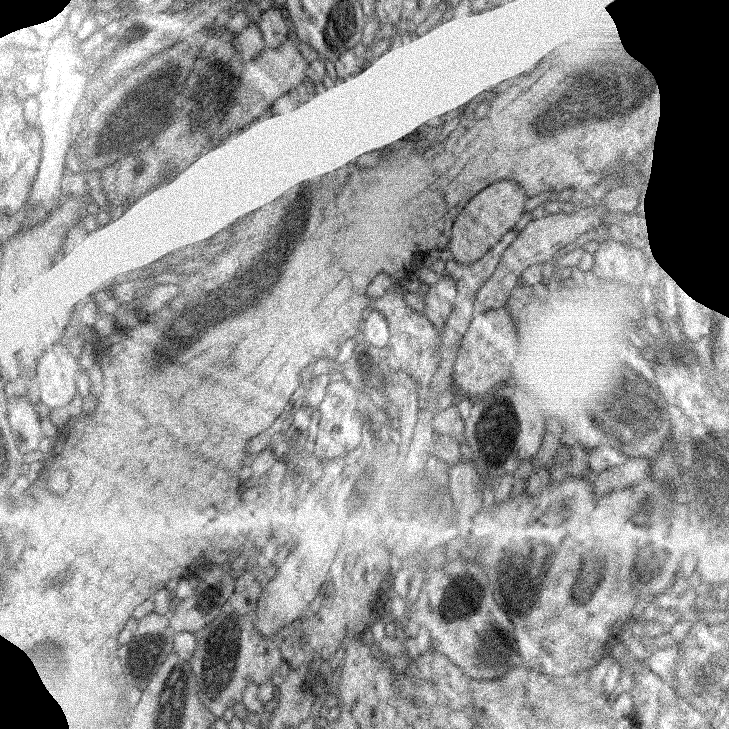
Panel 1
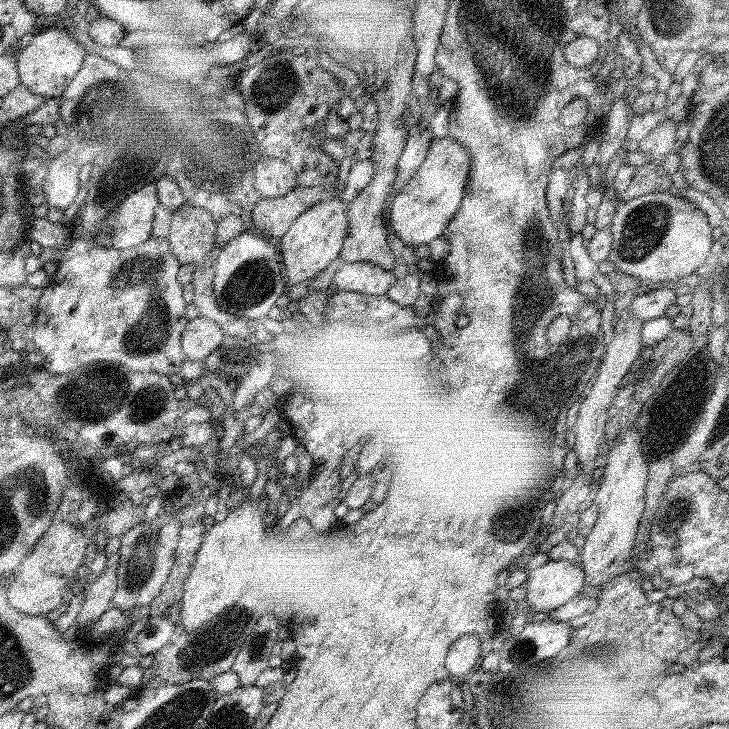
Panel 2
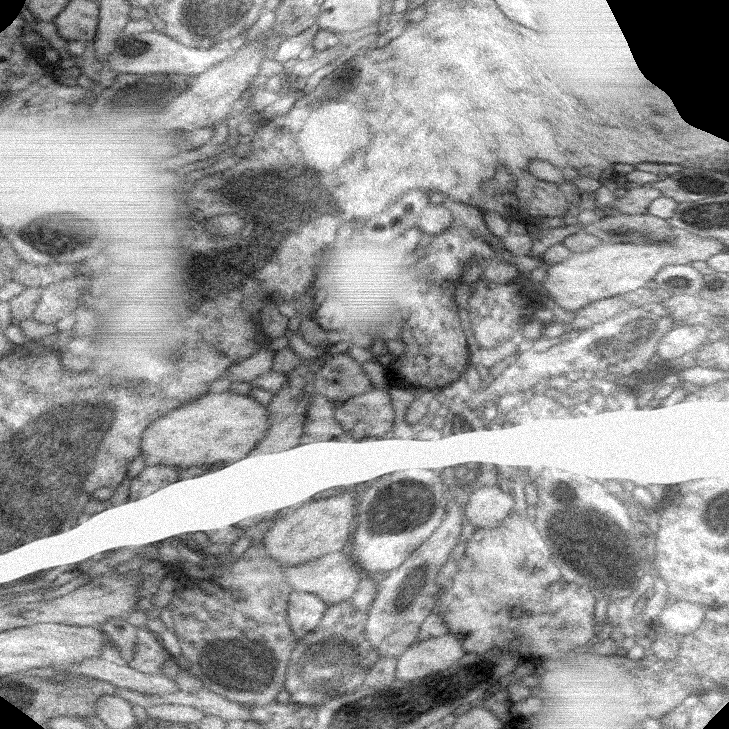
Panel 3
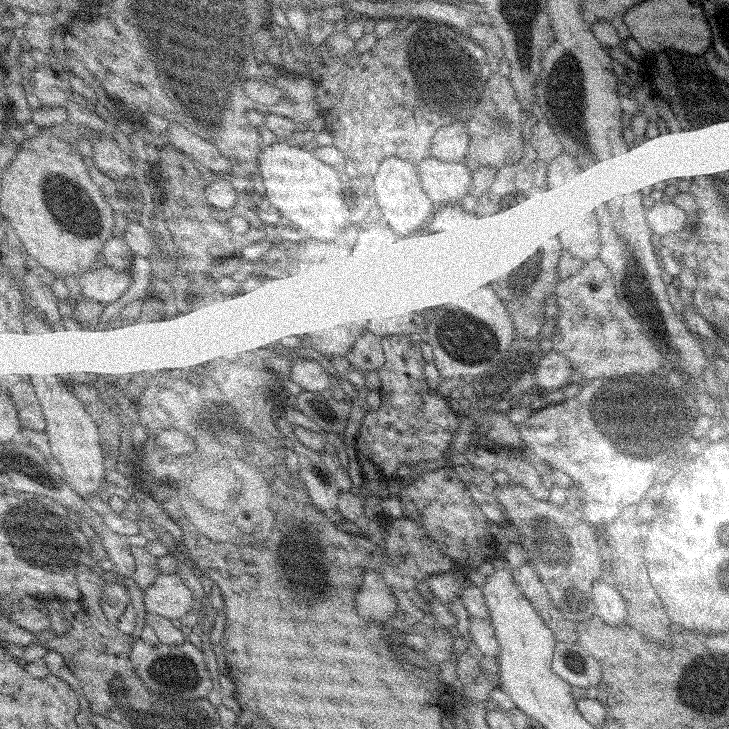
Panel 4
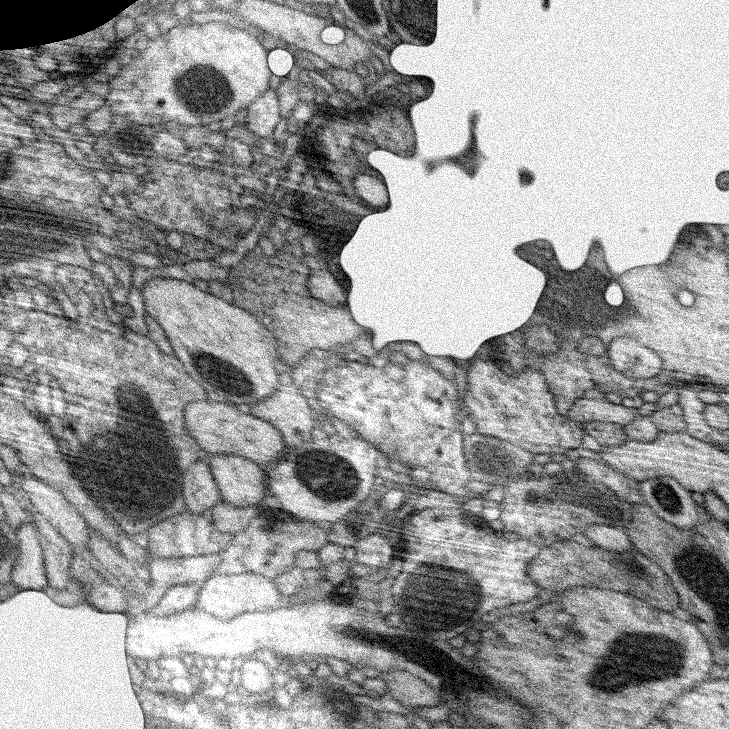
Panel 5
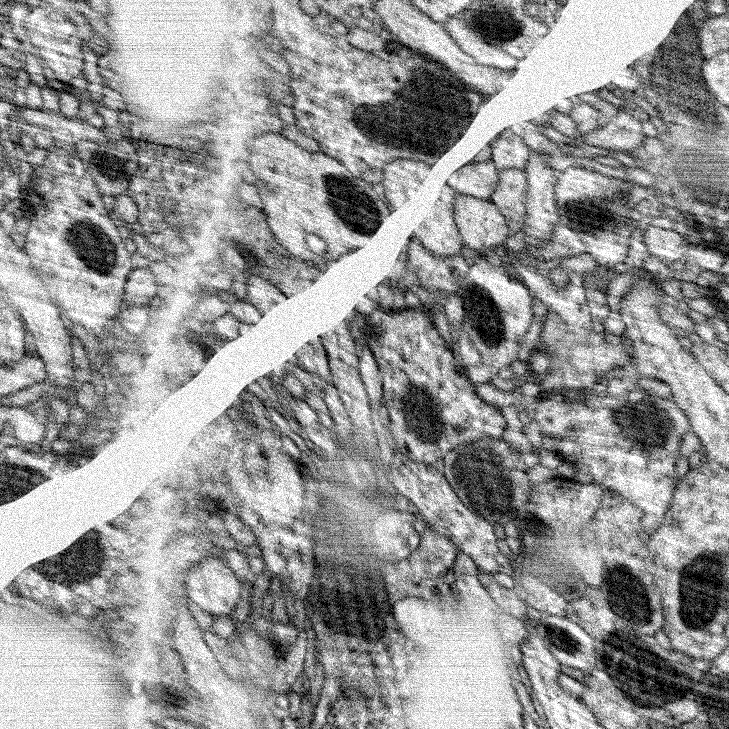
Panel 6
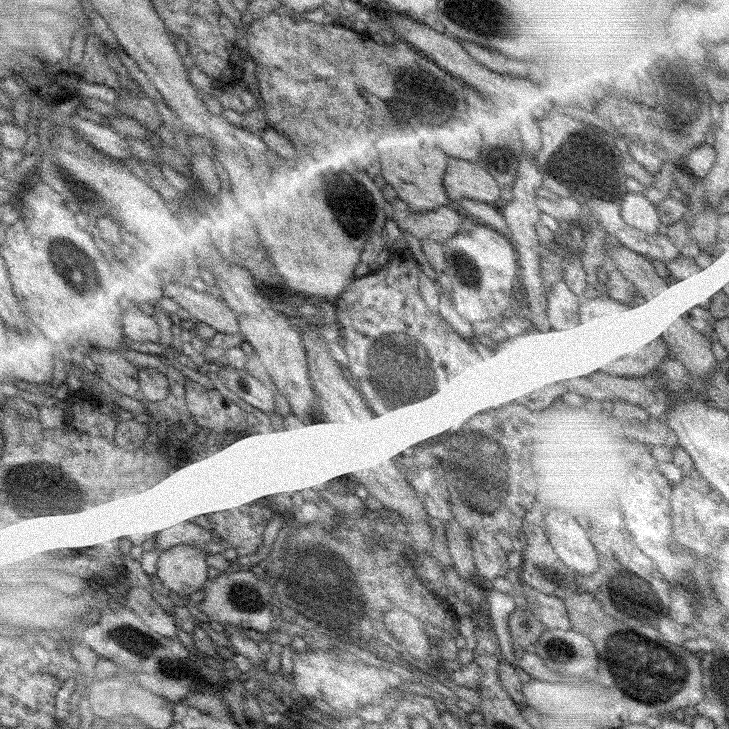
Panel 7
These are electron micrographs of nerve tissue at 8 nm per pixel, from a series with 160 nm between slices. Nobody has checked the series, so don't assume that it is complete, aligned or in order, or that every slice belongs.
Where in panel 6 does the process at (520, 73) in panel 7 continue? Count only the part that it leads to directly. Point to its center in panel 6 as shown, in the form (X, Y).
(478, 51)

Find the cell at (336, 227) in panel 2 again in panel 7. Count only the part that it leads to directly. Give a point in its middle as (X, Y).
(413, 165)

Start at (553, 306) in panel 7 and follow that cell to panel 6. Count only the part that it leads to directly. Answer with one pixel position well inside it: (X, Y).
(569, 304)

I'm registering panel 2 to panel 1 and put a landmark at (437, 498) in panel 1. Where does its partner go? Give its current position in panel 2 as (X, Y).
(220, 359)

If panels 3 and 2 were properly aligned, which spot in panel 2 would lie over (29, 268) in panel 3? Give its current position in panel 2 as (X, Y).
(646, 186)

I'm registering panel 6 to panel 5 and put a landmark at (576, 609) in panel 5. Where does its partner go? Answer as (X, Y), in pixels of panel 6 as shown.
(668, 535)

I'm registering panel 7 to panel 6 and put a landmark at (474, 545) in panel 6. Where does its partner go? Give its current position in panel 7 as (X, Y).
(475, 546)

